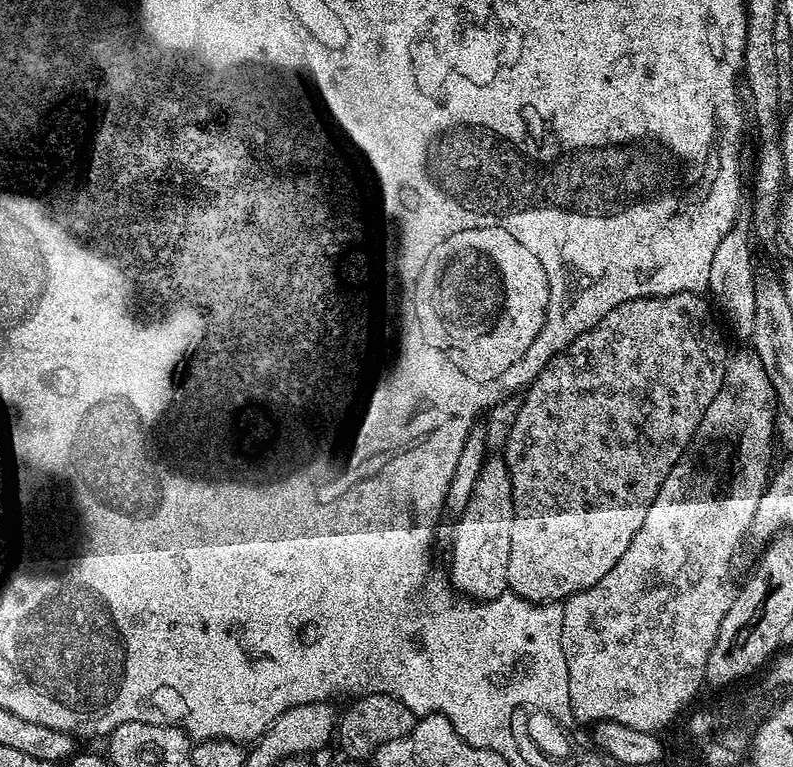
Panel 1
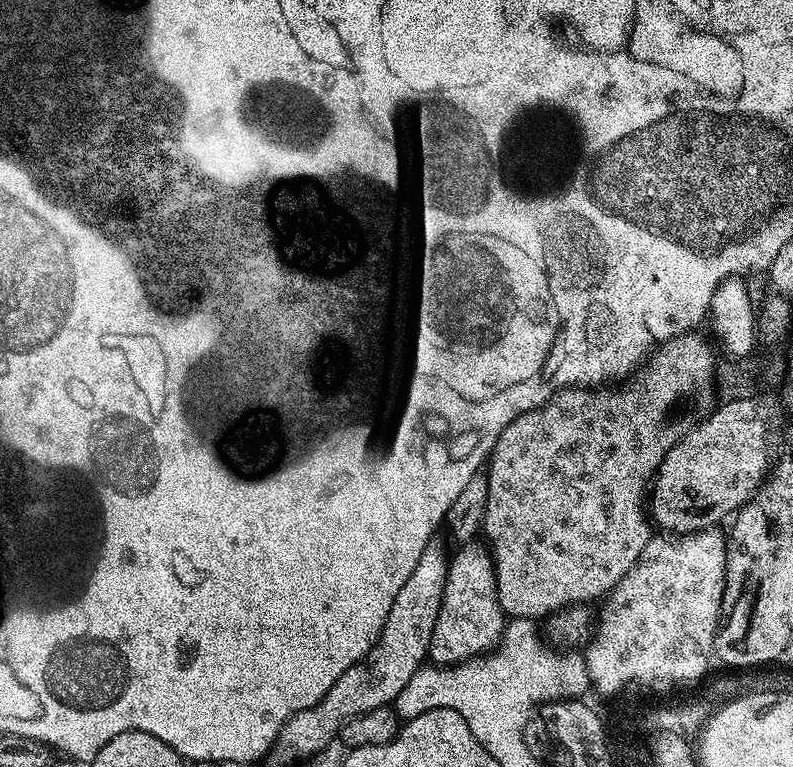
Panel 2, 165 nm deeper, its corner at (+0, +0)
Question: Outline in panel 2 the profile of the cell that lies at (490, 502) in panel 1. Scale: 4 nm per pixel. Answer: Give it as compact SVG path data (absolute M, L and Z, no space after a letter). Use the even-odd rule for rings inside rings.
M469 542L459 551L448 566L448 581L442 594L442 606L438 610L438 622L434 622L432 644L428 647L429 657L440 666L459 666L473 657L493 651L501 643L506 627L506 613L500 609L500 599L496 593L496 565L492 562L491 551L480 542Z

